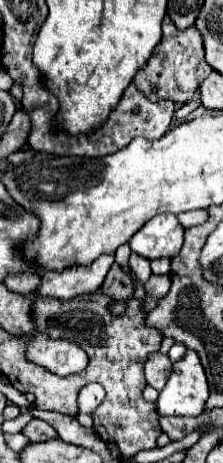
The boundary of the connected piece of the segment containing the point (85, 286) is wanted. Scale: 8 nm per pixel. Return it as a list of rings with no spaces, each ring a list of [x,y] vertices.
[[[105,254],[93,260],[93,264],[89,266],[73,266],[61,272],[45,272],[39,284],[39,294],[59,300],[89,296],[89,292],[97,292],[97,288],[101,288],[113,262],[115,256]]]

